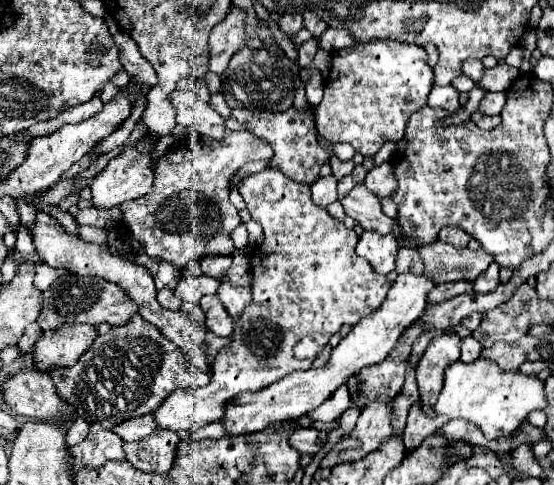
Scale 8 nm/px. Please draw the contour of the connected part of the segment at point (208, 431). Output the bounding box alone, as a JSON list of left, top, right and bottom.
[190,422,230,441]

